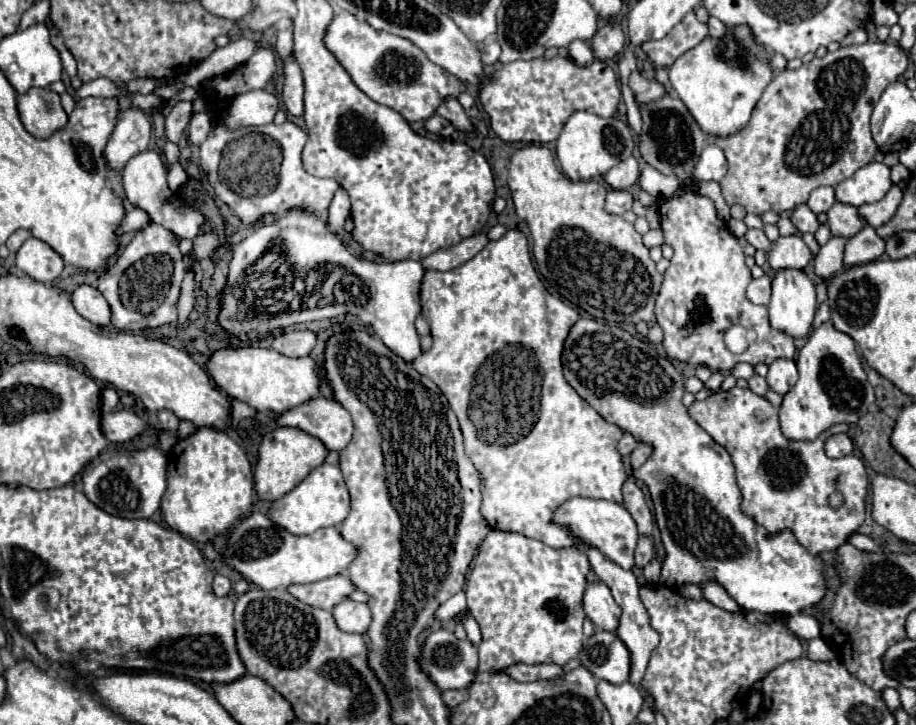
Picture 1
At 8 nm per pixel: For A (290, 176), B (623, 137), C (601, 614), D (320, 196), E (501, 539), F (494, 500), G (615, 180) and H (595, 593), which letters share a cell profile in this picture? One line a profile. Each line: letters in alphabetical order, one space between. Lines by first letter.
A D
B
C H
E
F
G

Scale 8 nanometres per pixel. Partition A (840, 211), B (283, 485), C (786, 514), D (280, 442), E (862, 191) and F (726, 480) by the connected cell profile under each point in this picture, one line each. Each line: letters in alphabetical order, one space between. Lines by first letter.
A
B D
C
E
F

